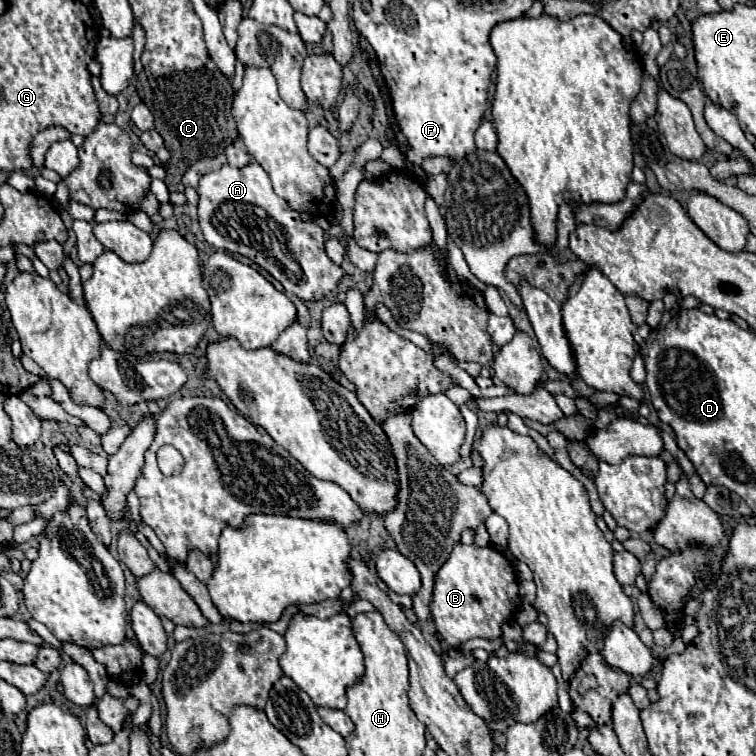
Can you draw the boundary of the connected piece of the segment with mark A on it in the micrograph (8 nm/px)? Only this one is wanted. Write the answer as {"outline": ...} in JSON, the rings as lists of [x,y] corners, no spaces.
{"outline":[[[248,163],[242,169],[224,165],[220,171],[204,175],[196,191],[200,195],[198,217],[206,243],[220,251],[240,253],[248,257],[250,261],[266,269],[276,281],[280,281],[284,291],[294,293],[304,301],[320,301],[336,287],[336,283],[344,275],[342,267],[334,265],[324,251],[324,231],[316,223],[304,223],[298,211],[294,211],[282,197],[274,193],[268,173],[258,163]]]}

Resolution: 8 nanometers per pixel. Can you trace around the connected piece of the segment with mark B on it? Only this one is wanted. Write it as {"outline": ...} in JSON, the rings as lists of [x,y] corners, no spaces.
{"outline":[[[456,543],[448,561],[434,577],[430,615],[448,647],[462,647],[474,637],[496,639],[500,627],[514,619],[520,605],[518,581],[512,563],[496,547]]]}

